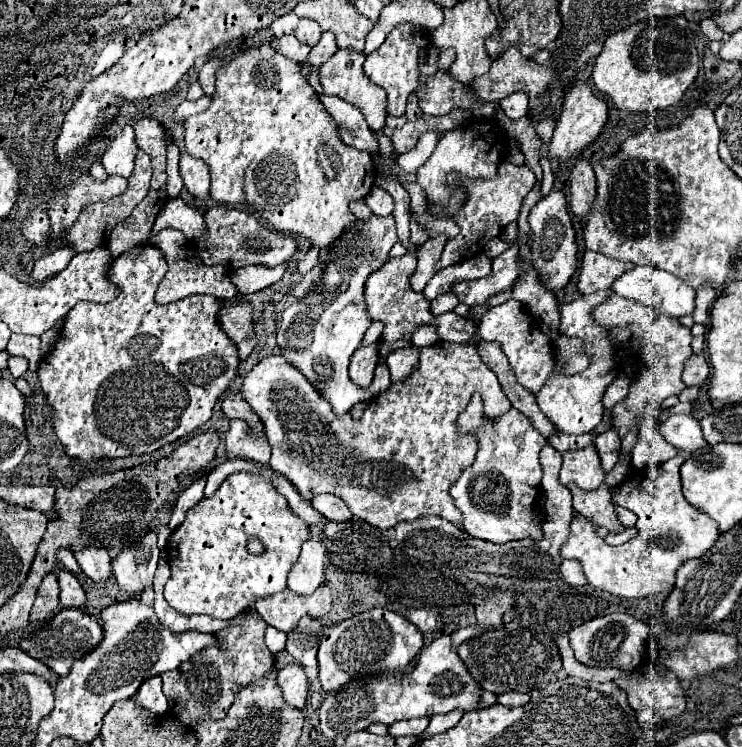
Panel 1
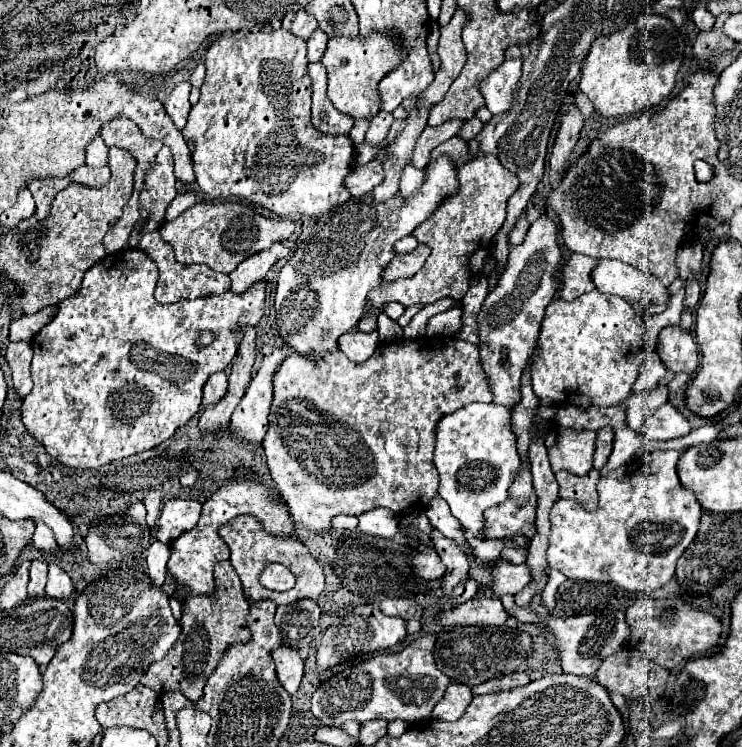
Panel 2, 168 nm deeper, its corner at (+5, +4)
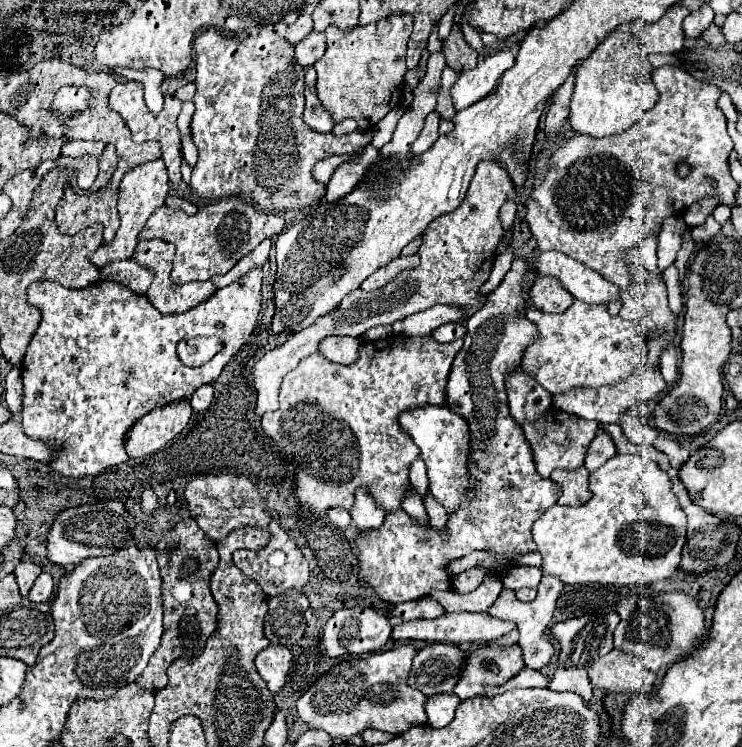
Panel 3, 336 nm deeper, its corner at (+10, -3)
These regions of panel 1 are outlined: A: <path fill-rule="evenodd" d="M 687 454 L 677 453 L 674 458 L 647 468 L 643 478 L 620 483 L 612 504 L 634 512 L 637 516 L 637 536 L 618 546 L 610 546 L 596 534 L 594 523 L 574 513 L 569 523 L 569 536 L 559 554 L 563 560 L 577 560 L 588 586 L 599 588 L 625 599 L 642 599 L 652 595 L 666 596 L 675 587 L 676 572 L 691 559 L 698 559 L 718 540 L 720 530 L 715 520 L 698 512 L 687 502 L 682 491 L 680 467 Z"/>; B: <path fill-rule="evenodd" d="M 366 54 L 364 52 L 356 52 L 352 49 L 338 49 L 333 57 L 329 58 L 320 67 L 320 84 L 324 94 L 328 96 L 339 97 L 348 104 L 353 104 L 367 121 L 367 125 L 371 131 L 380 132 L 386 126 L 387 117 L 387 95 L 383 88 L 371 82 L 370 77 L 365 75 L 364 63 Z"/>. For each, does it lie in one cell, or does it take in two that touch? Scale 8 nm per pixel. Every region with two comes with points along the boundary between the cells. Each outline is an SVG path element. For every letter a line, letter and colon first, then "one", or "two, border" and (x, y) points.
A: one
B: one

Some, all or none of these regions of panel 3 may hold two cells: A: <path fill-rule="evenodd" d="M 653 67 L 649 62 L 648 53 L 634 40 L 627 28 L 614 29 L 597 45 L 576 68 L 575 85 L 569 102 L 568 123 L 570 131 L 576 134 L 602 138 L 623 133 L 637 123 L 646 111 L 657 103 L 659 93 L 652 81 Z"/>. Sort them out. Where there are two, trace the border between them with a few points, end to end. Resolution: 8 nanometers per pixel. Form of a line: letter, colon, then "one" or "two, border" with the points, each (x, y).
A: one

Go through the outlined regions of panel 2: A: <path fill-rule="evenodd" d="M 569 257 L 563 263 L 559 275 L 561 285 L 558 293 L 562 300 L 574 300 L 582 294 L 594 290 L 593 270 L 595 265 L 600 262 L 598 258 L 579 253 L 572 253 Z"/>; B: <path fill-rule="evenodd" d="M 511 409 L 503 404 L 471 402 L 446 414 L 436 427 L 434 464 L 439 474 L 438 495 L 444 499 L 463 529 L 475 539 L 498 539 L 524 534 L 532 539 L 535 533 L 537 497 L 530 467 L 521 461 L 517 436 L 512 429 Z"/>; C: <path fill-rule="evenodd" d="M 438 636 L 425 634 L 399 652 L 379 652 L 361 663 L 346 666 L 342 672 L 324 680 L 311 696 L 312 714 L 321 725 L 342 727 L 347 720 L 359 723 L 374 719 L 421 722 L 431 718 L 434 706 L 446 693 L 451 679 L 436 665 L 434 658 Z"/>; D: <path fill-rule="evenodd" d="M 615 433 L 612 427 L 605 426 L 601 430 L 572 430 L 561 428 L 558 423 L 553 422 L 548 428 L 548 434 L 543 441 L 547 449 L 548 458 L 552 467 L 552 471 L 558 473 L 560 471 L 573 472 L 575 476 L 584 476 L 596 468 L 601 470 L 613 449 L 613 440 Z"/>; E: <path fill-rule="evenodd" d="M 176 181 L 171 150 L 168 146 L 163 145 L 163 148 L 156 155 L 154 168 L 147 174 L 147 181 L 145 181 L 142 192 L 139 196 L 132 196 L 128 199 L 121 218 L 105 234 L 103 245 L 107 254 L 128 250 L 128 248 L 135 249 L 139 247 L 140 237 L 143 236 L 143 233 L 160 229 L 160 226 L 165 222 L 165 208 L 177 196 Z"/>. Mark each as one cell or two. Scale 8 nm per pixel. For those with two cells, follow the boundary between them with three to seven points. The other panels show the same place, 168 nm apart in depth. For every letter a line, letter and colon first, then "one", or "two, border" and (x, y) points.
A: one
B: two, border (522, 462), (510, 487), (509, 497), (484, 514), (484, 534), (487, 538)
C: one
D: two, border (597, 431), (594, 440), (593, 467)
E: two, border (139, 195), (139, 217), (130, 232), (128, 247)

